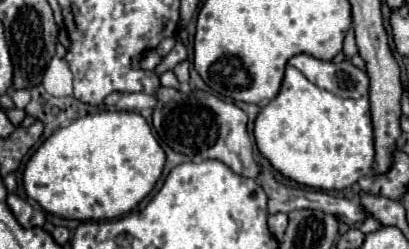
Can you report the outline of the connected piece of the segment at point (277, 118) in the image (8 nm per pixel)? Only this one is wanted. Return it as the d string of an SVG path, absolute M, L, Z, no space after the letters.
M294 55L288 61L278 95L258 113L254 121L254 139L258 151L286 179L322 191L340 191L354 185L360 177L372 173L374 163L374 133L368 105L368 75L354 67L350 61L328 63L314 59L312 55Z

